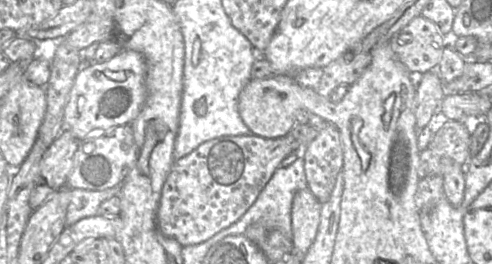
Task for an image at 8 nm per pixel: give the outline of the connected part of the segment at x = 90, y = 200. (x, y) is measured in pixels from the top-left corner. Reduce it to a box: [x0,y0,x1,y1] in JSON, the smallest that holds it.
[66,186,121,227]

